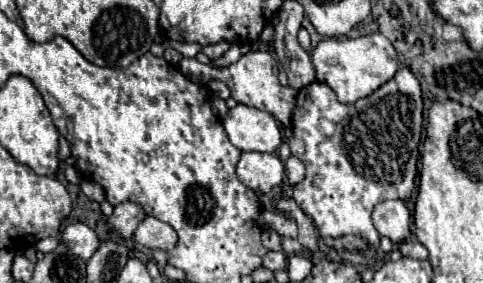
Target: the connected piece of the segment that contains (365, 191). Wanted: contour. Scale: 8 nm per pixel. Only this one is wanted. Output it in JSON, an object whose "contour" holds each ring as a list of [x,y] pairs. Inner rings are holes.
{"contour":[[[402,66],[392,80],[354,104],[338,102],[334,90],[328,84],[312,82],[296,96],[292,130],[294,136],[288,142],[292,156],[302,160],[306,166],[304,182],[294,186],[296,204],[304,210],[306,216],[312,218],[320,236],[338,238],[354,234],[364,238],[370,250],[378,250],[380,234],[376,232],[370,218],[372,208],[382,200],[406,200],[414,190],[418,146],[422,136],[422,94],[416,76],[410,72],[410,68]]]}

